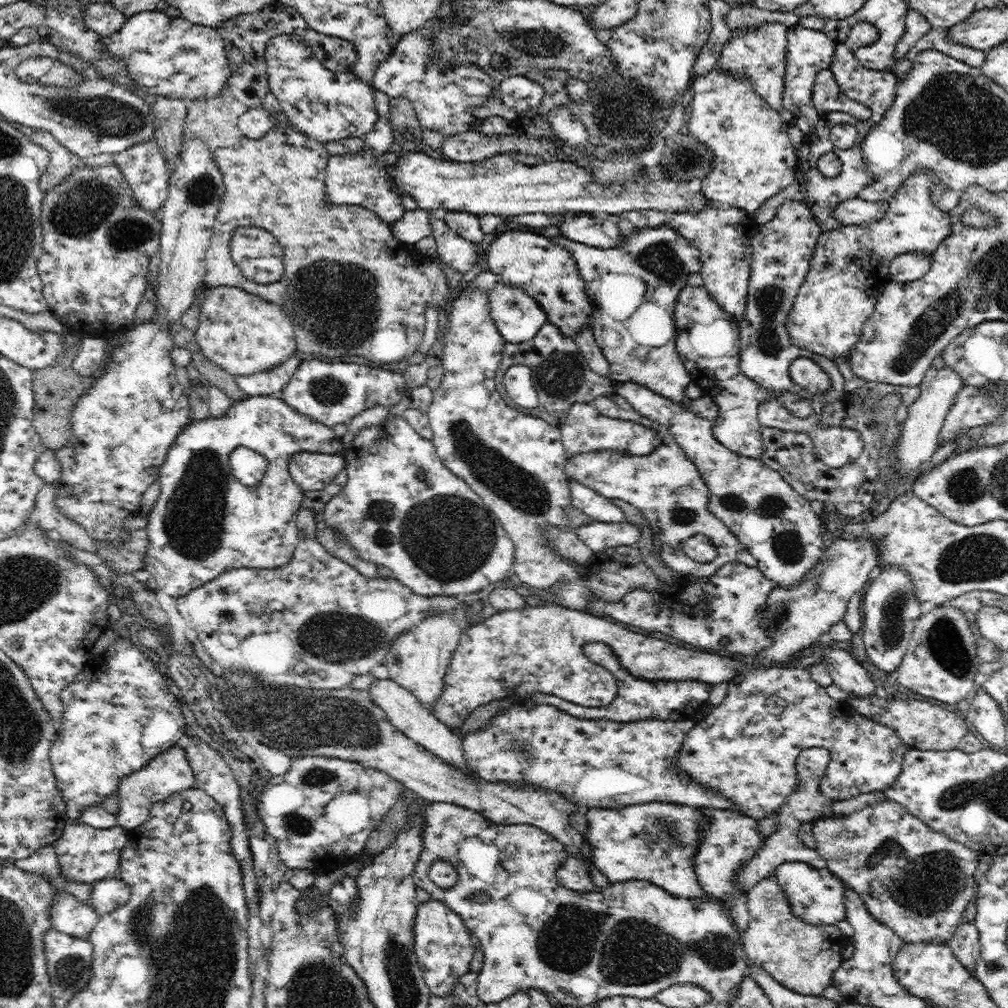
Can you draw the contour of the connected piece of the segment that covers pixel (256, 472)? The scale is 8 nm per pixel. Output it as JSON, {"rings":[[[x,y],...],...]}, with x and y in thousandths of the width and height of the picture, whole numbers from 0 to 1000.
{"rings":[[[237,442],[228,449],[227,454],[231,471],[240,480],[248,484],[256,484],[266,463],[266,457],[262,452],[248,444]]]}

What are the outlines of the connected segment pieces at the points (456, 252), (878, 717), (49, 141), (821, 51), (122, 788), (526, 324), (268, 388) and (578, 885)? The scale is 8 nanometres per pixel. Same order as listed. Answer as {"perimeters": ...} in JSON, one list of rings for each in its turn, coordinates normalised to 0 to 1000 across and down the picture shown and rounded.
{"perimeters":[[[[429,213],[426,216],[437,260],[466,274],[475,260],[474,243],[449,230],[441,218],[433,218]]],[[[883,694],[881,704],[876,707],[862,710],[866,715],[883,720],[890,724],[893,734],[899,743],[913,744],[944,744],[950,743],[952,734],[962,724],[962,720],[956,714],[953,706],[937,704],[935,700],[929,700],[921,694]]],[[[34,129],[31,138],[49,151],[50,161],[47,170],[40,176],[40,188],[46,192],[56,187],[63,176],[70,174],[75,166],[89,166],[72,151],[56,139],[51,131]]],[[[794,23],[782,28],[781,36],[781,61],[779,86],[777,91],[777,104],[787,113],[788,123],[794,127],[797,133],[808,131],[812,125],[813,112],[806,102],[806,87],[812,70],[822,68],[827,58],[828,42],[819,41],[814,32],[799,28]]],[[[175,738],[166,745],[155,749],[147,758],[144,758],[138,765],[124,770],[119,774],[116,785],[118,793],[118,804],[114,808],[116,817],[124,822],[138,820],[144,813],[147,813],[148,806],[154,797],[166,794],[174,786],[193,781],[193,770],[189,763],[183,743]]],[[[496,278],[483,293],[486,313],[501,338],[516,340],[528,337],[543,321],[544,314],[536,301],[510,283]]],[[[293,351],[288,352],[281,360],[264,369],[233,374],[233,379],[246,393],[278,394],[281,385],[286,381],[298,360],[299,357]]],[[[581,832],[575,841],[575,849],[564,847],[552,863],[552,871],[557,878],[571,885],[587,885],[590,877],[585,869],[586,839]]]]}

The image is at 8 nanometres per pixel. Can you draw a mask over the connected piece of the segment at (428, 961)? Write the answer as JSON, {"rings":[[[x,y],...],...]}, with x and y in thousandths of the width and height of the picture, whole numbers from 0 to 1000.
{"rings":[[[428,891],[416,897],[411,922],[412,945],[429,987],[444,988],[456,968],[466,963],[466,953],[470,950],[471,941],[468,939],[466,927],[456,908],[448,904],[440,894]]]}

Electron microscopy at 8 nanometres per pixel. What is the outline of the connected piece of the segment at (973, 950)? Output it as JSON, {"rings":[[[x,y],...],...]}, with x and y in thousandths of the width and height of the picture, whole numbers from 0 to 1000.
{"rings":[[[966,912],[952,916],[939,937],[944,942],[944,947],[964,965],[973,944],[970,922],[966,917]]]}

